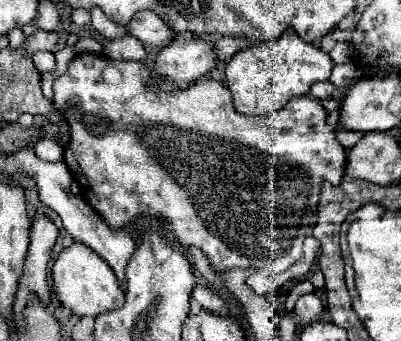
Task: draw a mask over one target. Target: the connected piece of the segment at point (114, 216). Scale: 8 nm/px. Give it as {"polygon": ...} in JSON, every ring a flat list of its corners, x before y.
{"polygon":[[82,53,82,55,72,59,72,63,70,63,68,71,62,75,62,79,56,79,56,83,54,83,54,107,56,109,64,107,70,97,78,97,80,99,80,107,72,107,72,109,66,111,66,121,70,125,70,143,64,149,64,161,68,165,72,177,80,183,82,197,86,197,88,205,106,221,106,225,110,229,120,229,120,227,128,225,138,215,156,217,172,233,176,243,180,243,180,245,188,243,188,245,196,245,198,249,202,249,216,271,226,271,226,269,234,269,234,267,248,269,250,275,246,279,246,285,256,295,268,295,274,289,278,289,280,287,278,285,278,279,280,279,278,275,286,273,304,255,302,253,302,243,312,233,314,223,318,219,316,211,318,211,322,183,328,181,332,185,338,185,342,181,342,177,344,177,346,151,336,141,336,129,326,123,328,111,322,107,322,103,318,99,312,99,312,97,304,95,300,99,292,99,292,103,288,103,278,113,272,113,272,115,266,115,266,117,260,117,260,115,258,117,246,117,246,115,240,115,232,107,230,91,218,81,202,79,200,83,194,83,190,89,176,91,176,93,164,93,164,91,160,91,160,89,156,89,152,85,150,69,144,63,136,63,136,61,116,63,120,67,120,71,122,71,122,77,120,77,120,81,112,81,112,83,106,83,102,79,102,71,104,71,106,65,108,65,108,59,104,59,100,55]]}

